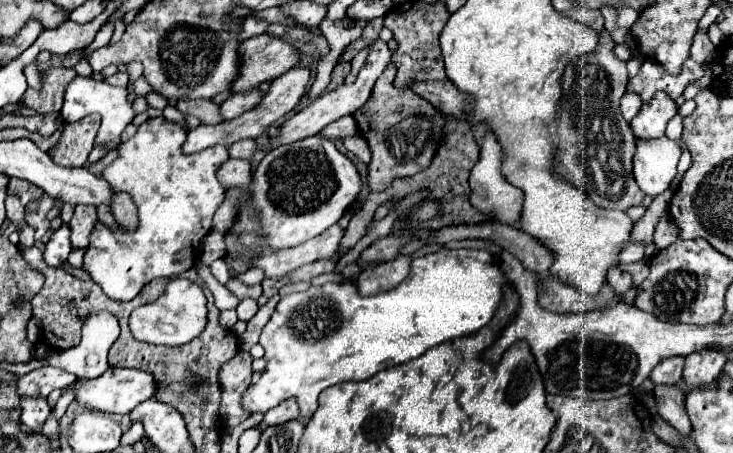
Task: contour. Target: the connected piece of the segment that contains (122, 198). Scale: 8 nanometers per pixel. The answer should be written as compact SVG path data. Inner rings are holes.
M117 192L117 194L115 194L113 204L111 204L111 212L113 212L113 216L117 218L117 222L125 224L127 228L133 228L133 224L137 222L137 220L135 220L137 216L133 216L135 206L133 206L133 202L129 200L129 196L125 196L123 192Z

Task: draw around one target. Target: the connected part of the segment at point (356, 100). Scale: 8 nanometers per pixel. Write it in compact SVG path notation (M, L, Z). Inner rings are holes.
M379 38L371 40L371 42L367 44L367 48L369 48L367 62L365 62L365 66L359 70L355 82L353 82L353 84L343 84L343 86L339 86L339 88L333 90L333 92L321 94L319 98L315 98L313 102L309 102L303 110L299 110L295 116L291 116L289 120L285 120L285 122L279 126L279 134L269 140L271 148L277 148L277 146L281 146L281 144L293 144L293 142L297 142L297 140L315 136L315 134L317 134L323 126L327 126L329 122L333 122L333 120L337 120L337 118L341 118L341 116L353 114L355 110L359 110L359 108L369 100L375 80L381 76L381 72L385 70L385 66L391 62L391 50L389 50L387 44L385 44L383 40L379 40Z

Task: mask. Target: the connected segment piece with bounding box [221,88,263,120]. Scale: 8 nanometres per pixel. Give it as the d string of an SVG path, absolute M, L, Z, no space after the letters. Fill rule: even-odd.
M259 88L229 96L229 98L221 104L221 118L223 118L223 120L231 120L231 118L241 116L243 112L247 112L247 110L255 108L255 106L259 104L261 96L263 96L263 94L259 92Z

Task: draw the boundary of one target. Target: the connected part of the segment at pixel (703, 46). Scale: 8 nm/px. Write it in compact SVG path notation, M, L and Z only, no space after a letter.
M699 30L693 38L690 57L698 64L703 64L711 57L714 45L710 41L707 30Z

